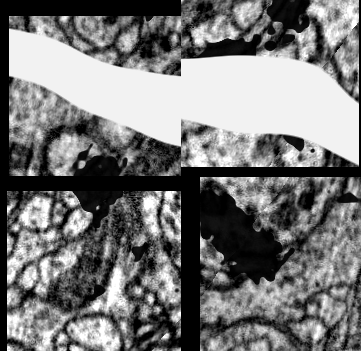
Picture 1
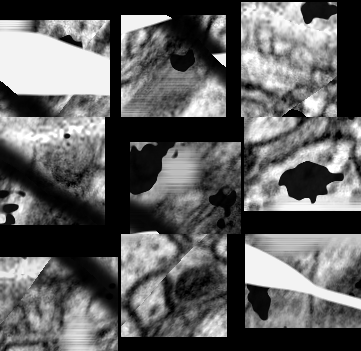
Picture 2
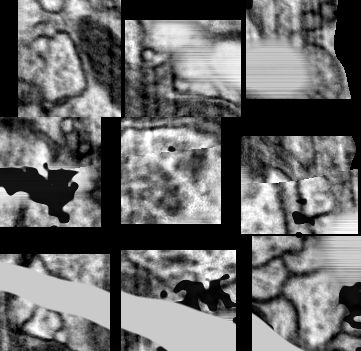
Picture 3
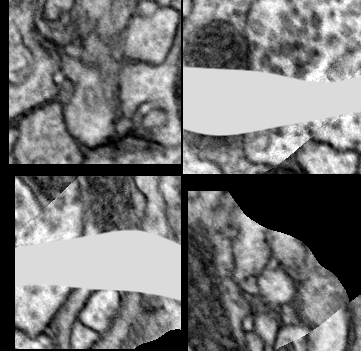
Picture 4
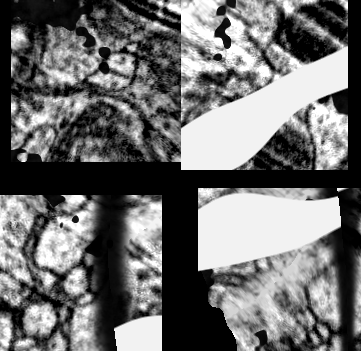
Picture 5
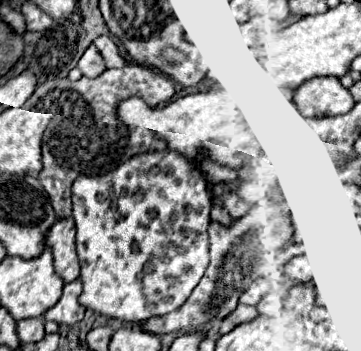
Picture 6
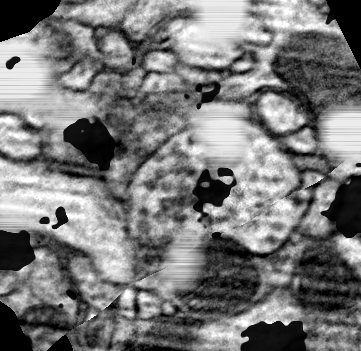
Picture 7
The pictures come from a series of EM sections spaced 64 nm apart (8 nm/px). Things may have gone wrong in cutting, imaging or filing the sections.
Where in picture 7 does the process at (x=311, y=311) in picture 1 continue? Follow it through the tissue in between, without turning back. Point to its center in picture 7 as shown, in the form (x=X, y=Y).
(x=147, y=306)

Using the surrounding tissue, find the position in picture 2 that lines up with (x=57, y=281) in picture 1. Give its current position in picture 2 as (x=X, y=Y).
(x=131, y=106)

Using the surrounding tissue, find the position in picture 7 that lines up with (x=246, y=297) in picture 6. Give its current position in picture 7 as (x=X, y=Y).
(x=172, y=80)

